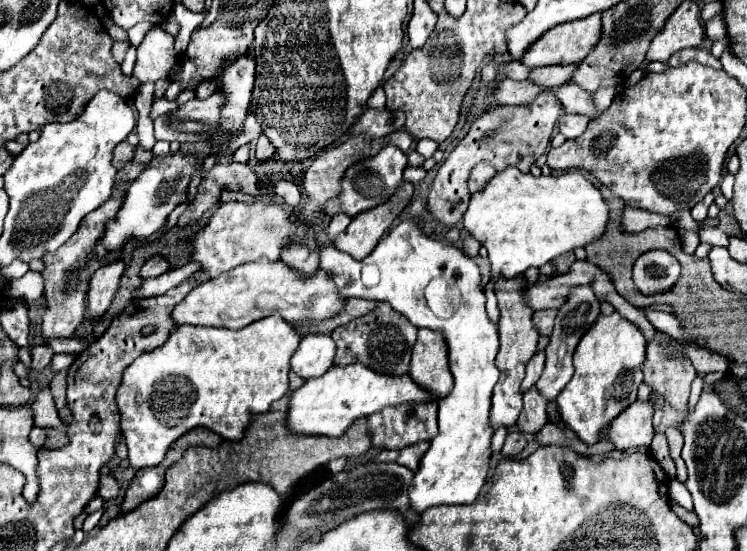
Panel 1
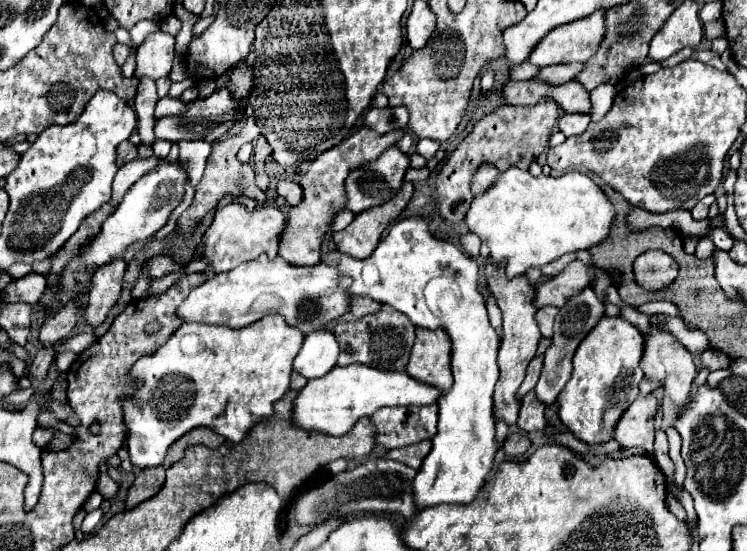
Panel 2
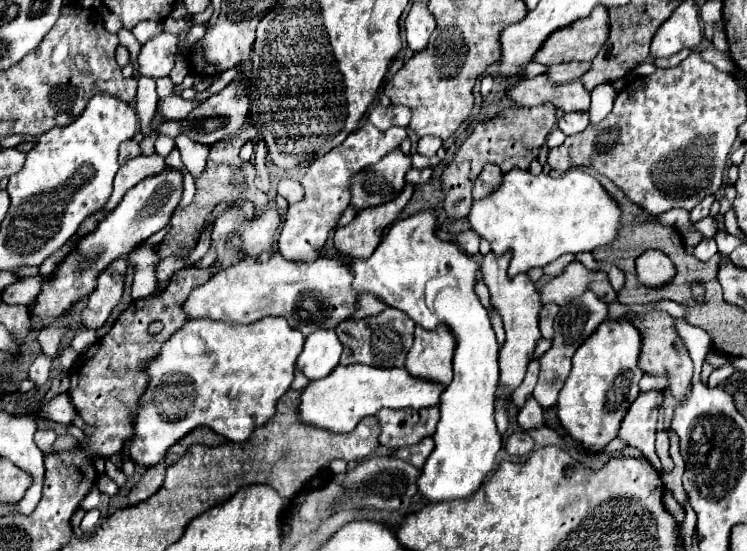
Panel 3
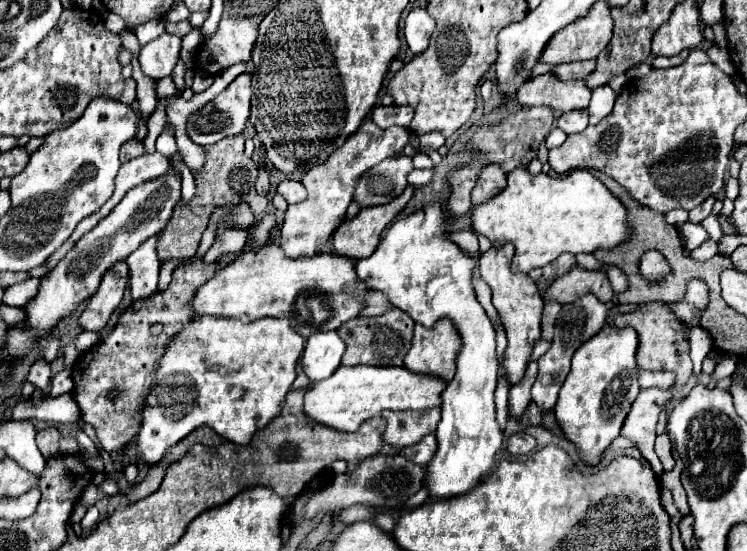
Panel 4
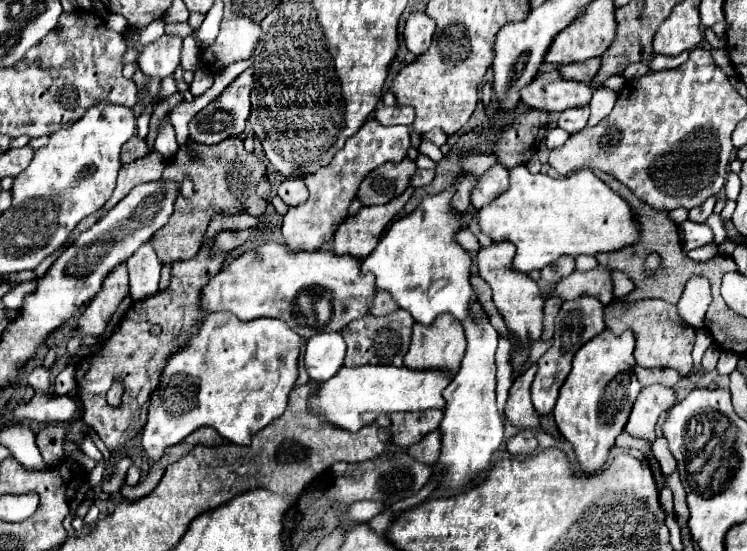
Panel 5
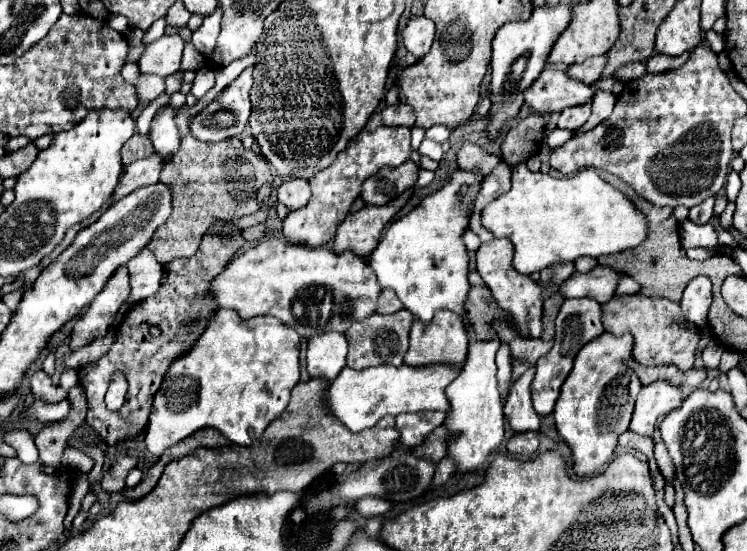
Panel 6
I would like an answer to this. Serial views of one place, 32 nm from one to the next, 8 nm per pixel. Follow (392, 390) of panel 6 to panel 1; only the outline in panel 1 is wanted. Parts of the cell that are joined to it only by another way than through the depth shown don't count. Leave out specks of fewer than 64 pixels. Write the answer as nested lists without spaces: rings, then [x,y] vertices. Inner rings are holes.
[[[364,364],[332,366],[324,376],[310,378],[306,384],[292,392],[288,408],[288,428],[298,434],[314,436],[342,436],[358,418],[370,416],[386,406],[398,404],[424,404],[432,402],[434,394],[418,386],[410,376],[392,376],[374,372]]]

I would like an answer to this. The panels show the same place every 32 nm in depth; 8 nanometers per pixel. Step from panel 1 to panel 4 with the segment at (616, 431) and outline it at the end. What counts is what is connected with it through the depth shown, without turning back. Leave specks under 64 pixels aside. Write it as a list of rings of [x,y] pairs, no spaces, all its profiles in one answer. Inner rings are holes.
[[[646,388],[638,394],[632,410],[624,422],[622,434],[634,440],[640,446],[642,456],[652,464],[656,476],[662,476],[662,464],[654,454],[654,438],[656,438],[656,422],[660,412],[672,400],[672,392],[664,388]]]

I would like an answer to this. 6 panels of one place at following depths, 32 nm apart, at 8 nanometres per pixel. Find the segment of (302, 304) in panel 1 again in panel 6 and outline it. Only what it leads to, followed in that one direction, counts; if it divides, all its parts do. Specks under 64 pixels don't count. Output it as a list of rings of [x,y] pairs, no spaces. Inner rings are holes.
[[[270,236],[256,244],[254,248],[246,250],[244,254],[238,254],[226,270],[212,282],[212,296],[218,304],[218,308],[232,308],[238,310],[238,314],[248,320],[254,316],[272,314],[278,320],[286,322],[290,328],[294,328],[300,336],[312,338],[314,334],[336,330],[344,334],[352,322],[362,322],[368,316],[372,316],[378,308],[378,296],[382,292],[382,286],[376,282],[376,276],[372,268],[368,266],[366,256],[358,256],[352,250],[342,252],[340,256],[334,254],[328,248],[308,248],[290,244],[286,238]],[[304,304],[298,314],[294,314],[294,306]]]

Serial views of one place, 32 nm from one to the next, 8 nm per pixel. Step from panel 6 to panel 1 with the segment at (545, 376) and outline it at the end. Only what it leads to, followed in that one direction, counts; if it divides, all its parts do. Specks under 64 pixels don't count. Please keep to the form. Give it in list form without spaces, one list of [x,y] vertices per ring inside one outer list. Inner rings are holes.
[[[572,288],[572,296],[568,296],[564,306],[558,310],[556,324],[554,324],[554,334],[550,336],[550,344],[546,348],[546,366],[544,366],[544,372],[542,372],[540,380],[536,382],[538,392],[548,402],[556,400],[556,396],[562,392],[562,388],[570,382],[570,378],[574,374],[572,354],[574,354],[580,338],[590,330],[590,326],[598,320],[598,316],[600,316],[600,300],[594,296],[592,288]]]

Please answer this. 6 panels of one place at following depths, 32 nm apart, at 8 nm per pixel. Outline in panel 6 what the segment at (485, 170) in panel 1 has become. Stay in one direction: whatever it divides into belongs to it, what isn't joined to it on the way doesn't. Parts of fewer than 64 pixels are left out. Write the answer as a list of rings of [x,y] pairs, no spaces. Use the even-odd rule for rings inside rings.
[[[500,162],[488,176],[484,176],[484,180],[480,184],[480,192],[478,192],[476,202],[474,202],[474,210],[480,212],[488,202],[492,202],[500,194],[508,192],[510,176],[512,176],[512,168],[508,164],[504,164],[504,162]]]

